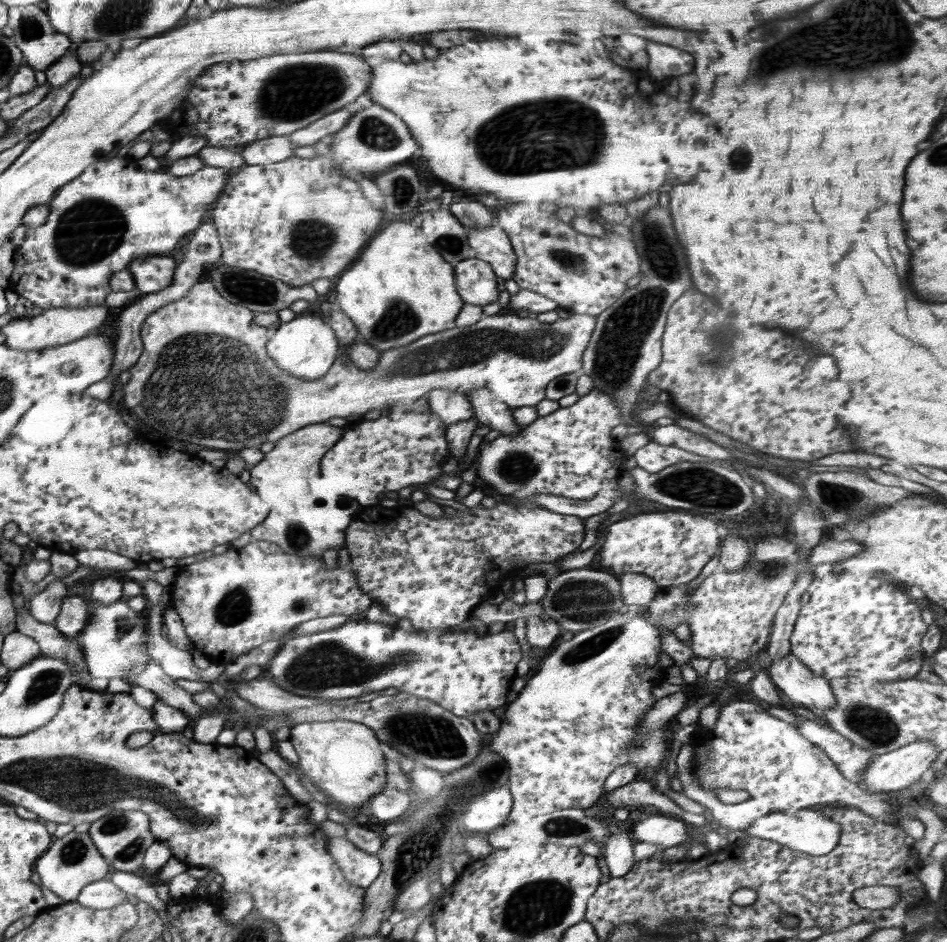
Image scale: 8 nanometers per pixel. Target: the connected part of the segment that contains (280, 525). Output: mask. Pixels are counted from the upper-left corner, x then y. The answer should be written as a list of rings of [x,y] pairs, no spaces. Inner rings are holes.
[[[318,423],[304,426],[300,430],[275,442],[274,448],[264,455],[264,458],[250,471],[250,484],[263,500],[269,501],[270,513],[264,522],[249,530],[251,538],[260,542],[272,542],[280,546],[284,554],[300,556],[300,558],[321,558],[326,550],[338,551],[345,546],[345,532],[353,523],[356,514],[364,508],[356,501],[346,497],[338,497],[327,490],[321,479],[320,465],[322,457],[330,450],[345,432],[346,427],[336,427],[330,423]]]

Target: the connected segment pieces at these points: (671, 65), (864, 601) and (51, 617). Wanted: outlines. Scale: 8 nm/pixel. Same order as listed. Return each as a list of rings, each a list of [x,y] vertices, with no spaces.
[[[648,42],[646,52],[650,56],[650,66],[648,66],[650,74],[656,76],[654,80],[662,80],[664,76],[672,76],[676,79],[682,74],[690,74],[694,70],[694,58],[688,52],[682,52],[674,46]]]
[[[830,562],[813,570],[813,579],[806,592],[810,595],[809,601],[801,605],[789,641],[791,653],[814,674],[829,681],[834,678],[856,677],[861,682],[871,683],[912,678],[920,672],[927,656],[920,644],[928,627],[920,616],[920,608],[910,596],[878,578],[870,578],[864,586],[860,586],[860,576],[846,572],[834,573]]]
[[[54,579],[30,600],[29,612],[32,618],[38,622],[53,624],[68,594],[67,586],[60,579]]]

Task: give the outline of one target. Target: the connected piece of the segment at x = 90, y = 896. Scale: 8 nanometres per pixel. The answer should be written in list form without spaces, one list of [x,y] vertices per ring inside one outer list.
[[[100,879],[86,886],[78,896],[82,906],[94,910],[111,909],[127,900],[126,892],[116,887],[111,879]]]

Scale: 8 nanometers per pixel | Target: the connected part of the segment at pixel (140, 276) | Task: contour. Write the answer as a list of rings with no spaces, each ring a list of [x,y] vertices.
[[[166,254],[140,257],[127,266],[132,273],[135,287],[142,294],[158,292],[174,282],[176,262]]]

